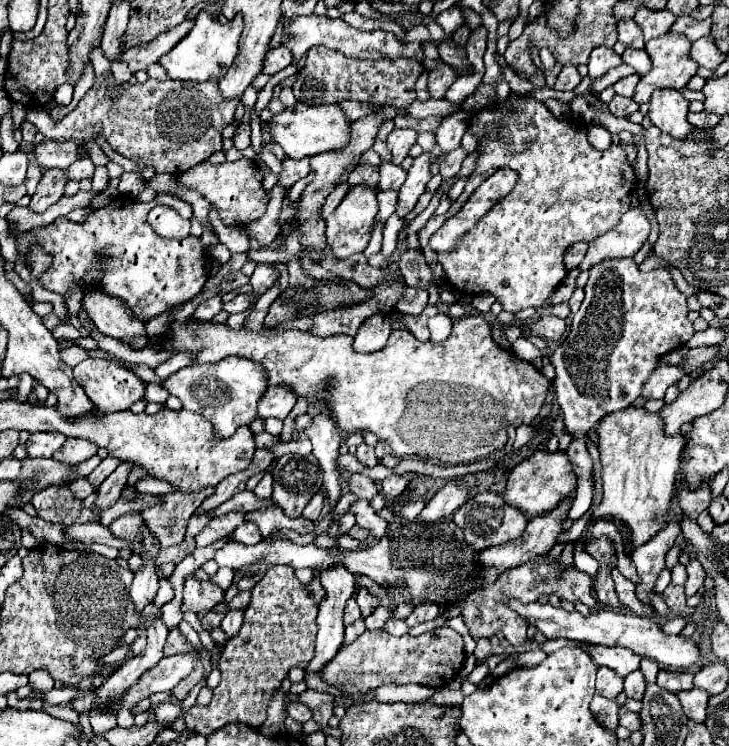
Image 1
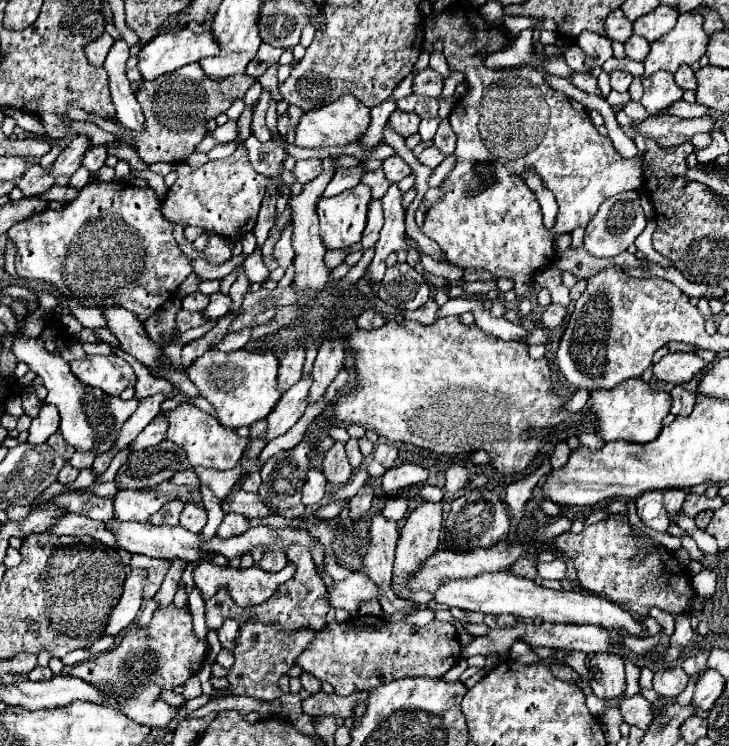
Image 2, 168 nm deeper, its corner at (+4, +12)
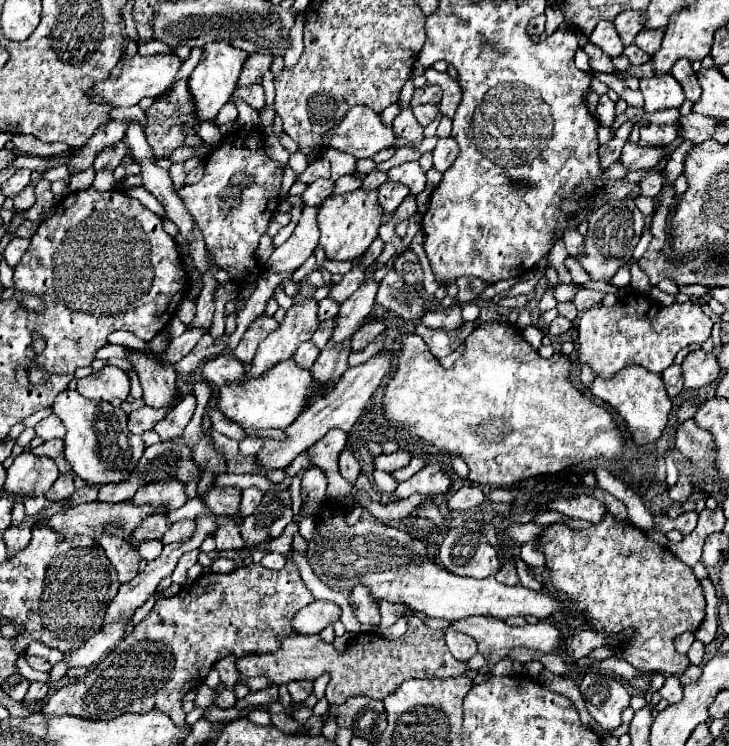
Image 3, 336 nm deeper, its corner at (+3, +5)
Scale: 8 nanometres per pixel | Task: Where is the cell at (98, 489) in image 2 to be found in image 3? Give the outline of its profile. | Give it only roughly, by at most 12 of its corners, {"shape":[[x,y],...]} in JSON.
{"shape":[[29,496],[23,501],[29,516],[58,501],[43,496]]}

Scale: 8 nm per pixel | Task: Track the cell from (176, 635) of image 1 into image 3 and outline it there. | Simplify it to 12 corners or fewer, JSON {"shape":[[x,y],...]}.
{"shape":[[295,561],[157,599],[45,717],[159,709],[313,603]]}

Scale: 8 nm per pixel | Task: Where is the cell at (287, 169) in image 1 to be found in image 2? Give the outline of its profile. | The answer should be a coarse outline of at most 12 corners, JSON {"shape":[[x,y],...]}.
{"shape":[[296,160],[292,176],[306,184],[320,174],[320,160]]}

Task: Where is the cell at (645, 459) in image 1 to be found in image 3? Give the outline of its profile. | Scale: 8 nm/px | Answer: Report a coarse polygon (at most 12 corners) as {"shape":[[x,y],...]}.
{"shape":[[625,367],[591,393],[625,419],[637,445],[671,413],[661,375]]}

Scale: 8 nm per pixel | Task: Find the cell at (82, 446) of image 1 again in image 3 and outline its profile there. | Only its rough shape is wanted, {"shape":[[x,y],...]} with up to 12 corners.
{"shape":[[54,438],[35,447],[33,454],[51,457],[61,473],[73,473],[64,440]]}

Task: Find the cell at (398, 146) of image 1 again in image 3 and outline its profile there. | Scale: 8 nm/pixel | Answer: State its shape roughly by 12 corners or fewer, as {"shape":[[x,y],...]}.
{"shape":[[411,107],[403,109],[393,129],[399,137],[421,143],[423,127]]}

